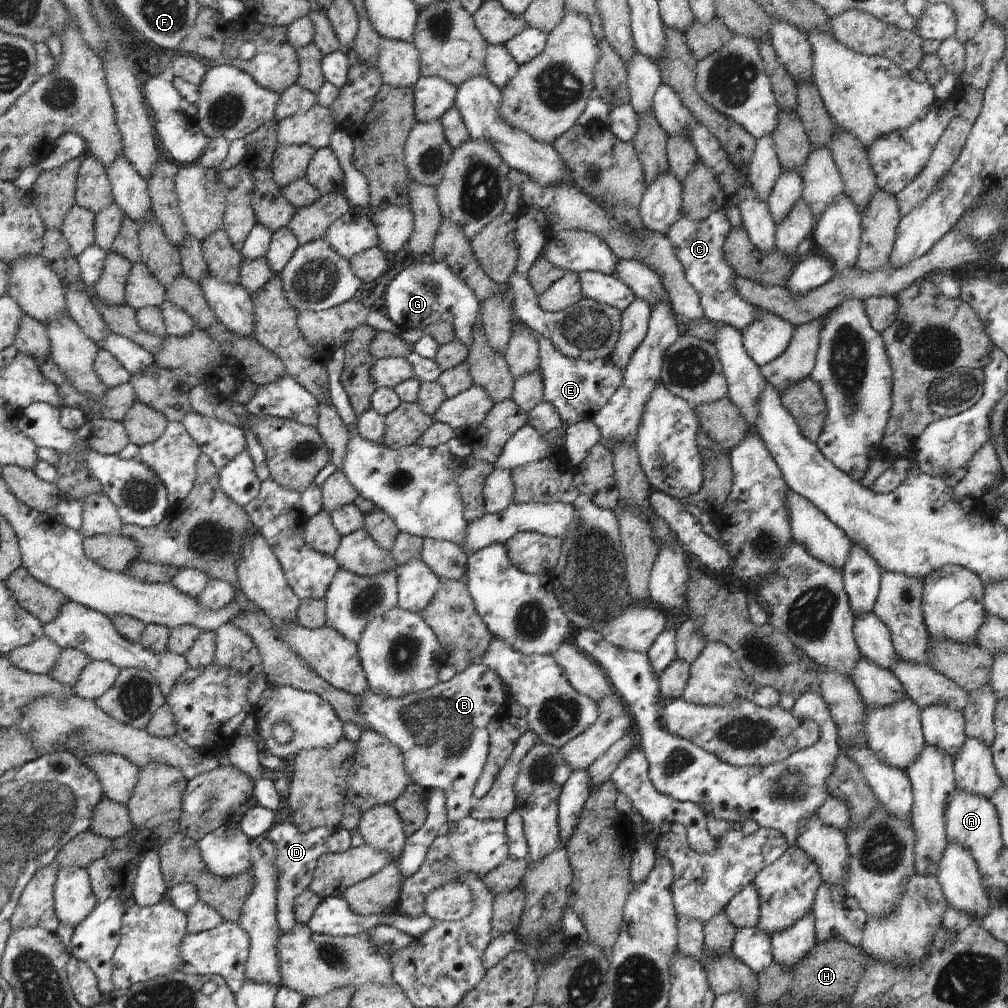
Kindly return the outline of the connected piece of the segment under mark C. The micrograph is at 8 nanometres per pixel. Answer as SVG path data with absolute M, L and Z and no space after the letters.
M724 210L716 211L709 214L708 218L701 221L693 221L691 218L682 214L668 231L666 235L672 243L675 255L684 267L686 278L693 286L699 296L700 304L702 305L706 318L709 318L713 323L722 323L724 325L733 326L736 330L742 332L747 326L750 326L757 318L757 307L746 302L735 289L734 272L731 266L724 258L723 244L730 232L731 226L726 217Z

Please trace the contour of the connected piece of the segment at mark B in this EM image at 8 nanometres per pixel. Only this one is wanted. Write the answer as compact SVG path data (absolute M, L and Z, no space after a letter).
M484 664L470 665L456 673L449 681L411 695L395 699L368 689L359 695L359 711L368 726L378 734L393 742L403 754L405 769L411 782L427 789L444 792L448 824L456 825L459 820L468 817L474 807L473 788L482 772L489 753L488 723L505 703L505 690L501 678Z

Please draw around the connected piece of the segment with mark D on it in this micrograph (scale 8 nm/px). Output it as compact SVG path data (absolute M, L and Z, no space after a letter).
M284 821L272 825L272 828L266 831L263 836L276 845L276 920L281 934L285 935L295 929L297 922L293 913L293 902L299 894L309 888L317 860L326 853L339 853L348 850L351 847L351 834L349 830L339 826L336 828L318 827L308 832L302 832L298 830L296 825Z

